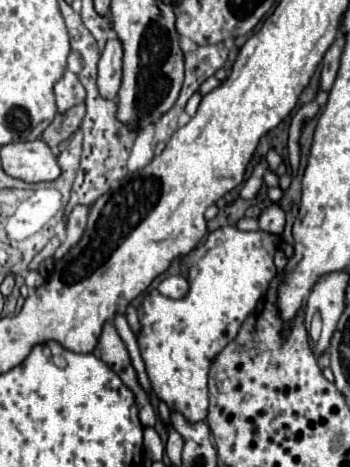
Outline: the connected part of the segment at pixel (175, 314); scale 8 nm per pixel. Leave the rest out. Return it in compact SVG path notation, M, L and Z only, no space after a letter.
M221 227L209 233L203 245L183 257L183 265L189 267L187 297L173 301L153 289L137 311L143 325L137 341L151 387L169 409L179 411L189 423L207 417L207 373L211 361L235 339L241 323L255 309L271 279L277 275L273 253L279 241L281 237L265 231Z

